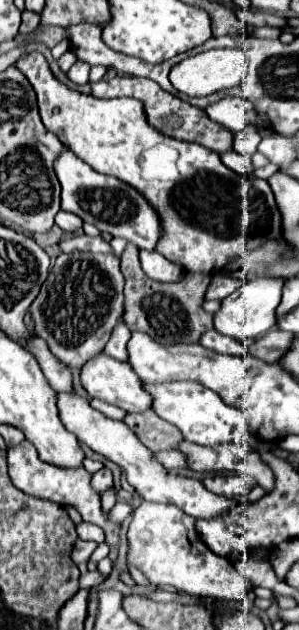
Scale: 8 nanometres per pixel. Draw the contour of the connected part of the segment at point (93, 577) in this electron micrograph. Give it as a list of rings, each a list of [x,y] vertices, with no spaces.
[[[89,571],[89,573],[85,573],[85,575],[79,579],[79,585],[85,587],[85,589],[89,589],[89,587],[99,585],[99,583],[103,583],[103,581],[105,581],[105,577],[103,577],[99,571]]]

